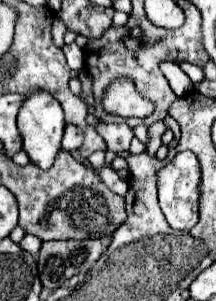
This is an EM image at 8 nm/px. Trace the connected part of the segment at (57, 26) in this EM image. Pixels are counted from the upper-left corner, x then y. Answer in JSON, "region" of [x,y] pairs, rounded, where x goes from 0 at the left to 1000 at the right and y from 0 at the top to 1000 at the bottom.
{"region":[[[255,56],[236,90],[236,116],[264,156],[287,159],[296,153],[296,116],[306,106],[310,96],[296,76],[269,56]]]}

